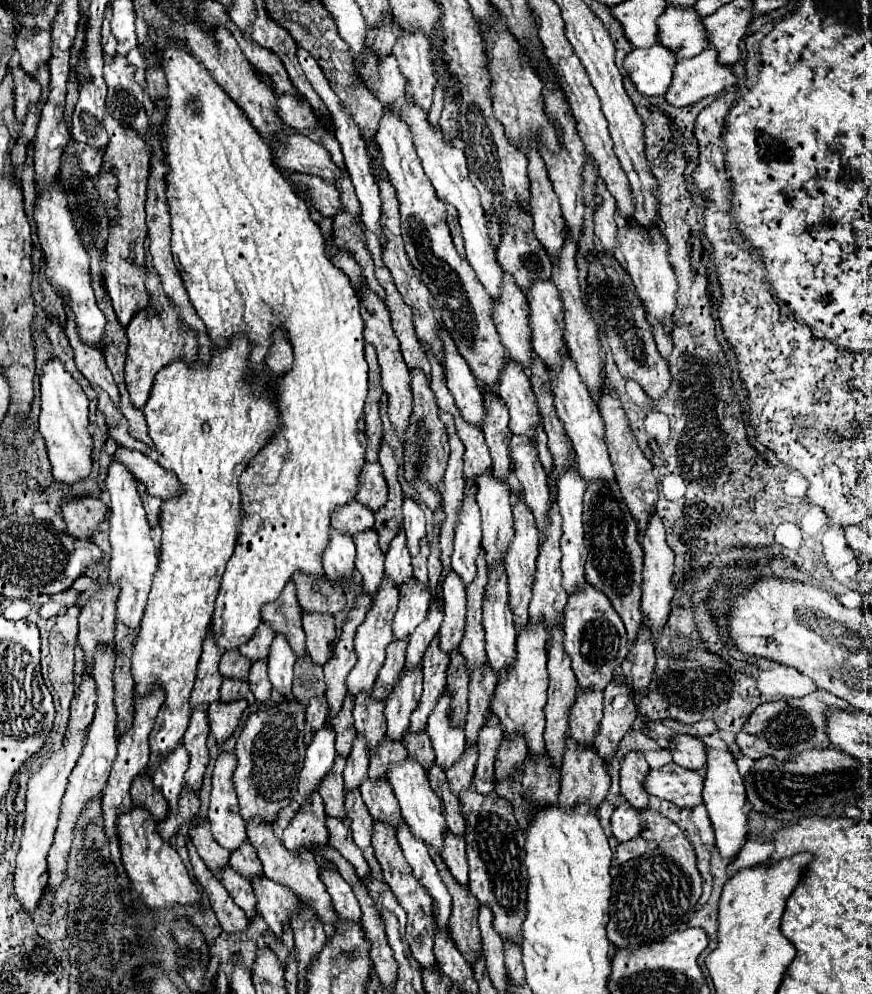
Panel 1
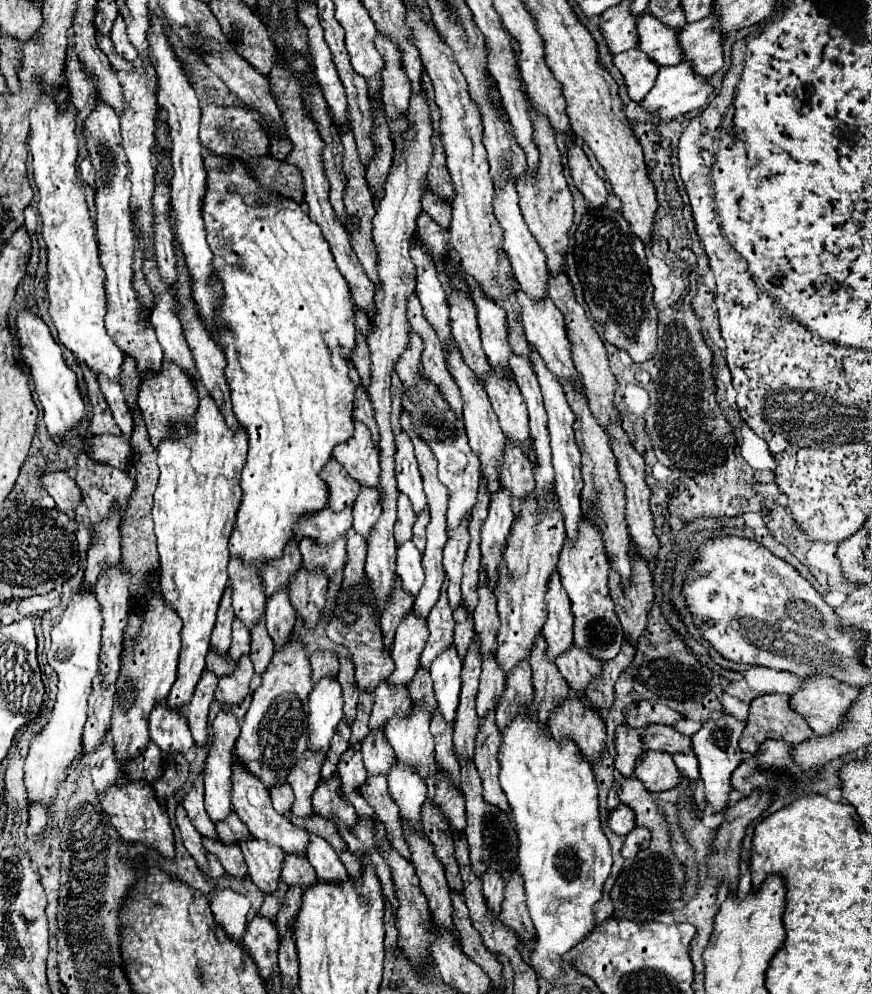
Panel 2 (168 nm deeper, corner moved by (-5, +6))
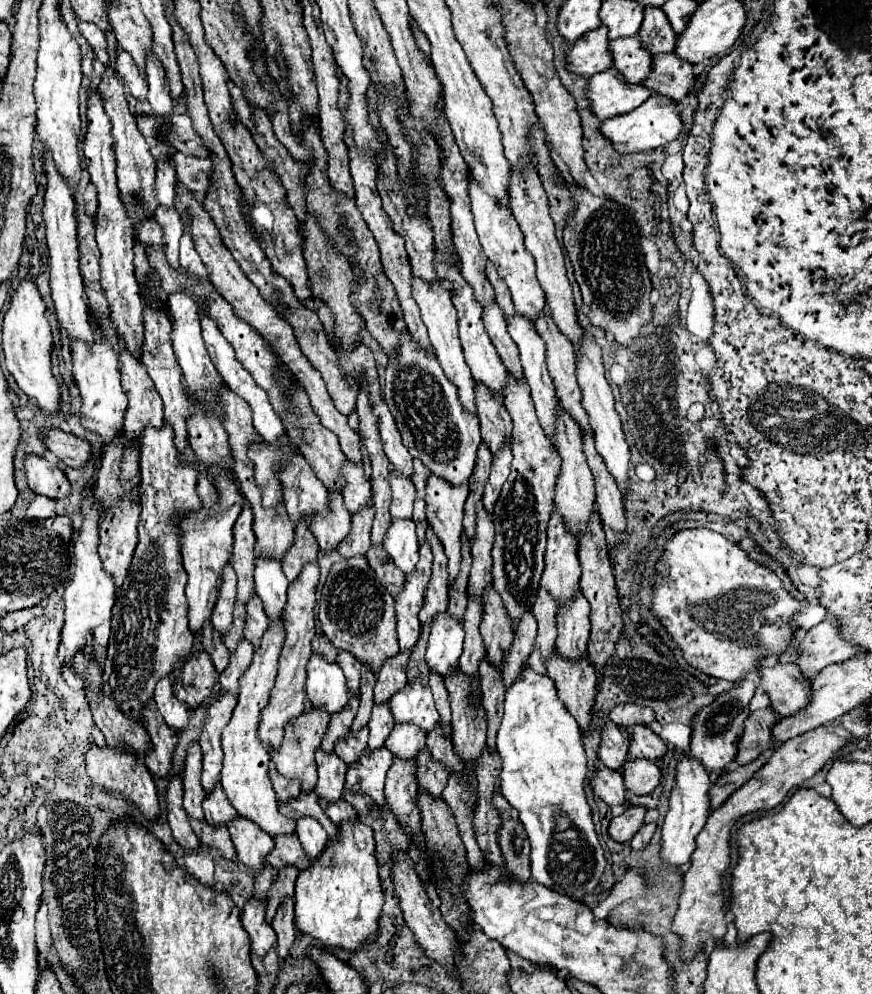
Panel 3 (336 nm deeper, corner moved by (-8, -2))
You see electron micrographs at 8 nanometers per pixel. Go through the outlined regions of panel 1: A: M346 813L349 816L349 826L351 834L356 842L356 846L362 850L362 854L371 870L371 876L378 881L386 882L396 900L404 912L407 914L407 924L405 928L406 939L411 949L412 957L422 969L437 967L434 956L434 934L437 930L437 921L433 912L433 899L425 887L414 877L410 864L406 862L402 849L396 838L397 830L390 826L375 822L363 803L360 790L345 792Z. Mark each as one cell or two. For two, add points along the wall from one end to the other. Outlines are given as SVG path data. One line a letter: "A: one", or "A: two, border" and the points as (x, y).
A: two, border (374, 821), (371, 844), (385, 881)

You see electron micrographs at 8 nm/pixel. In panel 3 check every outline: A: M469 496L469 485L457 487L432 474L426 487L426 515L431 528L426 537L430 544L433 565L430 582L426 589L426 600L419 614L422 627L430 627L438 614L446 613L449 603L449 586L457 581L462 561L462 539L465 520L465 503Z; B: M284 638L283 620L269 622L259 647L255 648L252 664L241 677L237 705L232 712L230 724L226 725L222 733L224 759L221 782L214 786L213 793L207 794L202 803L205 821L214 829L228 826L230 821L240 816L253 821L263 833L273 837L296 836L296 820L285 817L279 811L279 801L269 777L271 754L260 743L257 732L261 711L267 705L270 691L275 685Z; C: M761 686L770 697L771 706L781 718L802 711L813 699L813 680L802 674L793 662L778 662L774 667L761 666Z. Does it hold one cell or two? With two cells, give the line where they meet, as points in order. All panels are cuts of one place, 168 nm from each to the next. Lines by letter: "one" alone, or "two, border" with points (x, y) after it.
A: two, border (431, 528), (444, 550), (446, 571), (450, 584)
B: two, border (220, 783), (225, 797), (238, 816)
C: one

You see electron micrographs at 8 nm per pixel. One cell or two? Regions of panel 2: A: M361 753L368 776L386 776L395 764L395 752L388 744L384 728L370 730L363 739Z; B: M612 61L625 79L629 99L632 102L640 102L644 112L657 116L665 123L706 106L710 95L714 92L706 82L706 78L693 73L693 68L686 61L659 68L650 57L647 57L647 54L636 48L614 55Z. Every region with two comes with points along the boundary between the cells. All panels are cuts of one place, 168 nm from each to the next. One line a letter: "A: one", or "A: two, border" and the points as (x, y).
A: one
B: two, border (660, 68), (652, 86), (640, 102)

